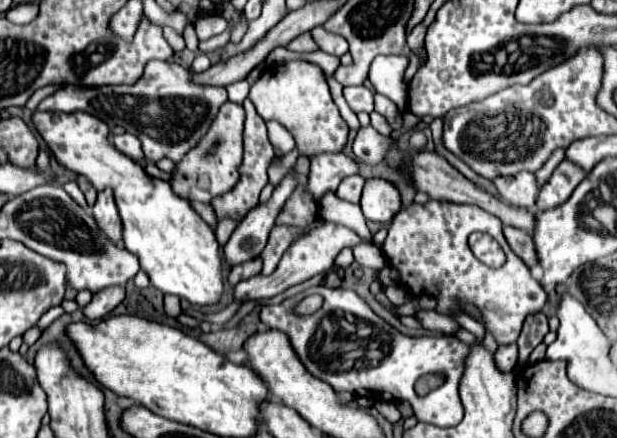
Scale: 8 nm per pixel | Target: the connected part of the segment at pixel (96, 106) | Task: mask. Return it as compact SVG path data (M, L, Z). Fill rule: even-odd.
M153 59L151 63L147 63L143 77L133 85L101 85L99 93L97 87L63 85L53 95L41 101L39 111L91 113L105 123L113 123L113 127L119 125L127 133L137 135L137 139L143 145L143 153L149 161L157 163L163 157L171 161L179 161L207 133L207 127L211 127L219 107L227 101L225 87L203 87L195 83L191 75L193 73L189 69L181 67L175 61Z

